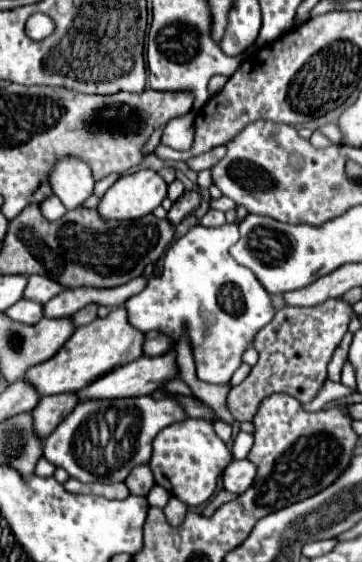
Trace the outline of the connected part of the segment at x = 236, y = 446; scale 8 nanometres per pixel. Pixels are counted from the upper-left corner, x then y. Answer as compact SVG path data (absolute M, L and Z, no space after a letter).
M241 430L241 432L235 436L235 440L233 440L233 458L235 458L235 460L247 458L251 446L253 446L253 434Z

